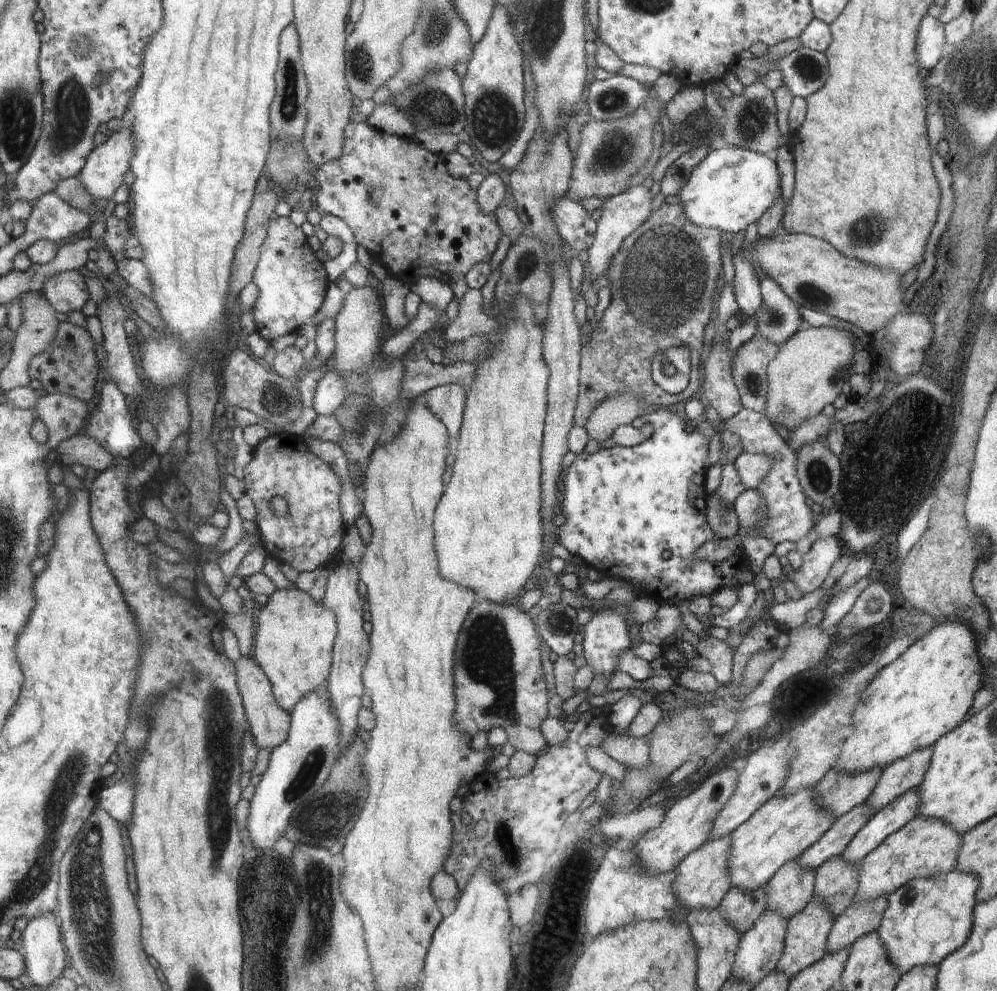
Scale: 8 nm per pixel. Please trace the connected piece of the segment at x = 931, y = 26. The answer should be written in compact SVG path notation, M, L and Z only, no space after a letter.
M930 15L924 17L916 41L917 61L921 68L939 67L947 49L944 24Z

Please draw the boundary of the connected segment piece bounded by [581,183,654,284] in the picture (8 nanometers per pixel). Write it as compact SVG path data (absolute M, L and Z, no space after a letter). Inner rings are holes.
M641 183L637 186L631 186L631 188L619 195L606 199L606 202L601 208L602 214L600 220L597 221L593 243L587 250L589 257L584 264L584 276L581 284L590 275L600 278L599 280L604 280L611 266L611 261L614 260L615 254L622 248L623 242L627 240L627 236L634 233L640 225L643 225L651 217L653 213L652 200L654 197L650 192L651 189L646 188L646 185Z

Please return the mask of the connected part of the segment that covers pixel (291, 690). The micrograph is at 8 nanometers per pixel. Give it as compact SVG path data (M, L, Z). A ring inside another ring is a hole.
M294 586L289 589L276 589L269 601L261 607L256 622L258 630L255 632L252 658L270 679L276 702L290 712L308 693L316 692L316 688L330 676L334 662L332 646L335 646L334 638L338 638L338 619L322 601L317 601L311 594Z

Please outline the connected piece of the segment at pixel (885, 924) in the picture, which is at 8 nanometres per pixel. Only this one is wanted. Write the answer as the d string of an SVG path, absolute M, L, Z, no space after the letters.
M954 870L950 873L940 873L938 877L916 877L890 894L877 931L891 961L904 973L915 966L938 966L956 949L966 944L964 942L970 940L971 929L974 927L975 905L978 904L978 890L981 884L977 874Z

